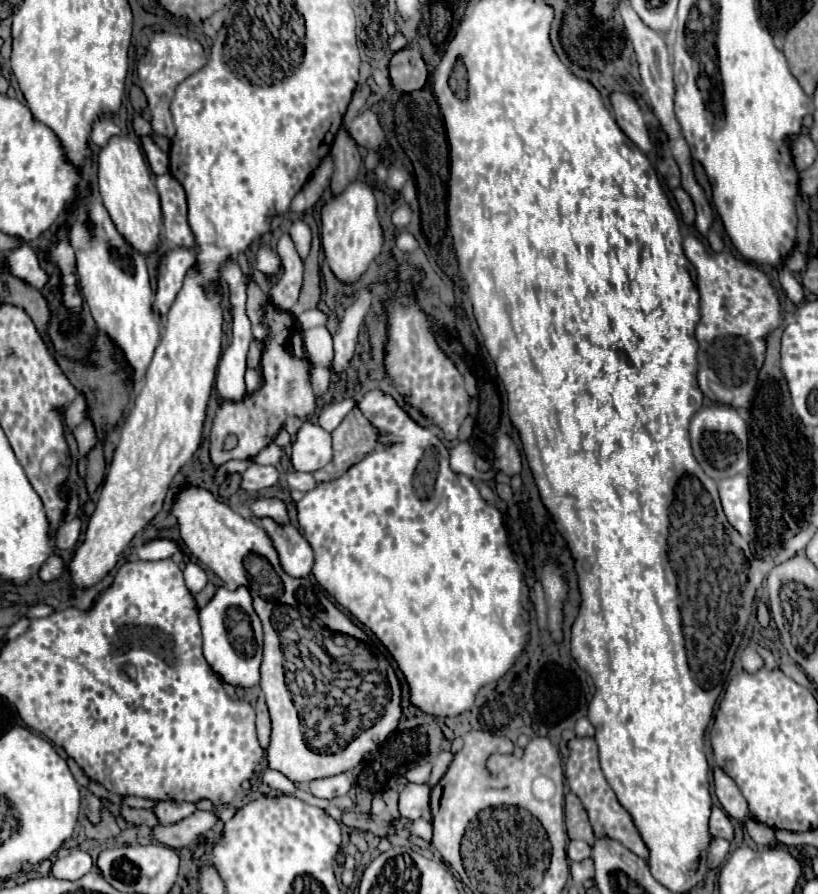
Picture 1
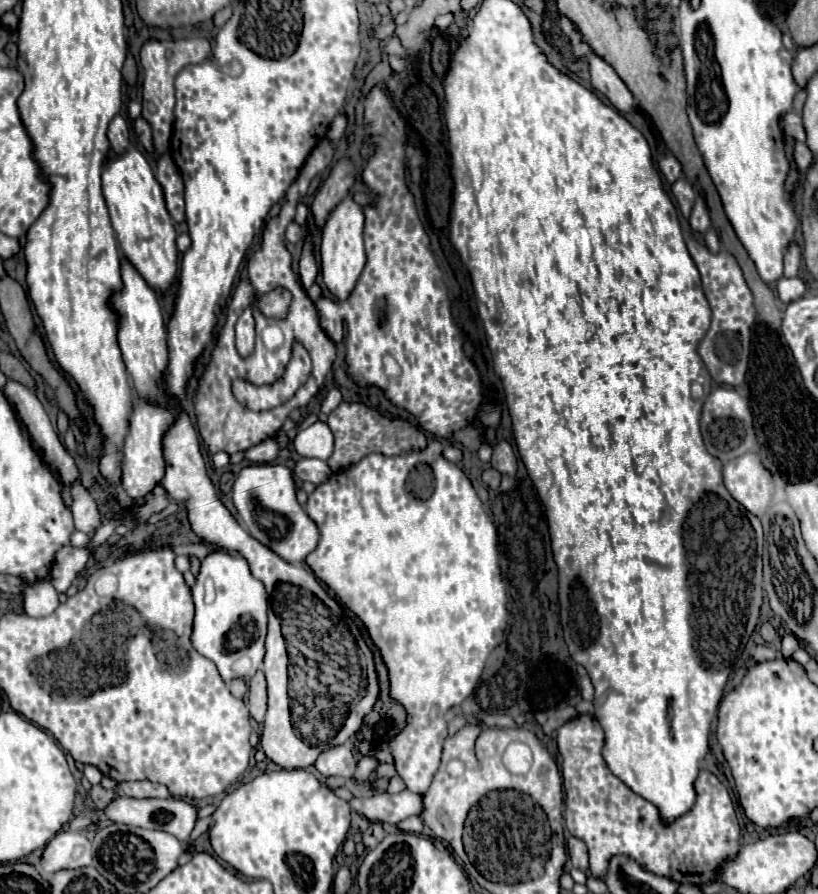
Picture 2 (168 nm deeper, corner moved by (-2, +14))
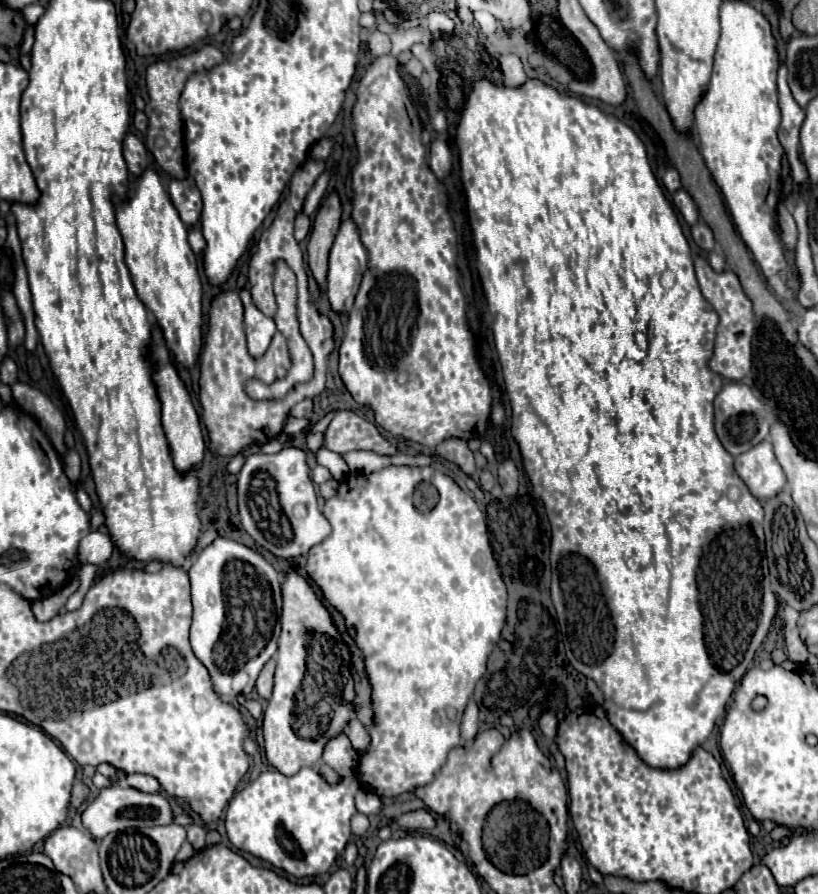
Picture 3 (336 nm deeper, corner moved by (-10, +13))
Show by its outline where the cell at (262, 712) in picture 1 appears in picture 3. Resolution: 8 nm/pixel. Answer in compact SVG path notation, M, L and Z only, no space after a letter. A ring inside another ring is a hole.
M275 659L267 661L259 679L257 679L257 693L263 701L269 701L271 699L271 691L273 691L273 671L275 671Z

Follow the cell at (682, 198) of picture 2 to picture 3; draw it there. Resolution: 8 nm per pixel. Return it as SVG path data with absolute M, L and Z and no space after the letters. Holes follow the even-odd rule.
M681 187L675 195L673 195L673 201L675 201L675 205L677 205L677 209L681 211L681 215L685 217L685 221L689 223L689 225L693 225L693 223L697 223L697 219L699 219L699 211L697 211L697 205L695 205L695 201L691 199L691 195Z

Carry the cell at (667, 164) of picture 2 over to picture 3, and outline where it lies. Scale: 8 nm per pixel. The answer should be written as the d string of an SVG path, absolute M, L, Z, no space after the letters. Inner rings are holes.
M675 167L667 169L667 173L663 175L663 183L665 183L665 187L667 187L669 193L675 193L681 187L681 177L679 177L679 173L677 173Z

